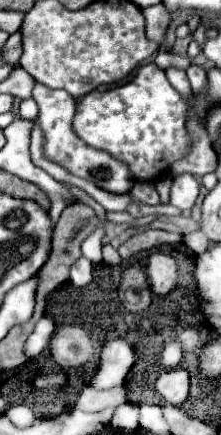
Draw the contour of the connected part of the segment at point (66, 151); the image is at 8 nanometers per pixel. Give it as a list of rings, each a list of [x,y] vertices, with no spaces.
[[[35,81],[33,85],[33,99],[39,105],[39,125],[43,129],[45,135],[45,155],[63,165],[65,169],[69,169],[71,173],[83,177],[83,179],[91,179],[97,187],[107,189],[111,193],[127,193],[131,189],[131,185],[135,183],[131,173],[127,171],[127,165],[121,161],[115,161],[109,153],[105,151],[97,151],[89,145],[85,145],[71,129],[71,119],[75,115],[77,109],[77,101],[67,93],[67,91],[53,91],[47,89],[45,85],[39,85]]]

